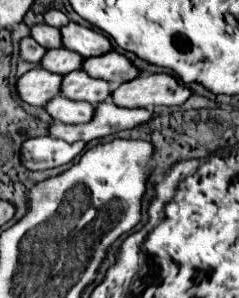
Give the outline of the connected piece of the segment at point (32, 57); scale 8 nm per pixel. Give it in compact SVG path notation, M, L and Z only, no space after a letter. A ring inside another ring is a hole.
M23 38L21 40L21 58L23 60L33 62L33 64L41 64L45 54L47 54L47 50L41 44L37 44L33 38Z

